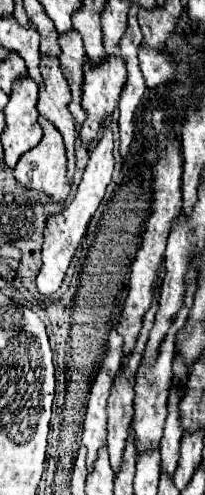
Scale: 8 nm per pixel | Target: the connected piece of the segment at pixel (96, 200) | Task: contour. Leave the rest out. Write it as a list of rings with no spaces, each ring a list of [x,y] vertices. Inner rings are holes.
[[[105,129],[103,137],[99,139],[97,147],[93,149],[91,157],[89,157],[89,163],[85,167],[85,173],[83,173],[83,179],[79,183],[79,189],[77,189],[77,195],[75,199],[65,207],[61,209],[59,213],[51,215],[49,221],[47,221],[47,229],[45,229],[45,243],[43,243],[43,267],[41,267],[41,273],[37,275],[37,289],[39,293],[43,295],[51,295],[59,289],[63,277],[65,277],[65,271],[85,235],[85,229],[87,229],[87,223],[91,221],[93,213],[97,211],[99,203],[103,201],[103,195],[105,195],[105,189],[107,185],[111,183],[111,175],[113,175],[113,165],[115,165],[115,159],[113,159],[113,133],[109,129]]]

